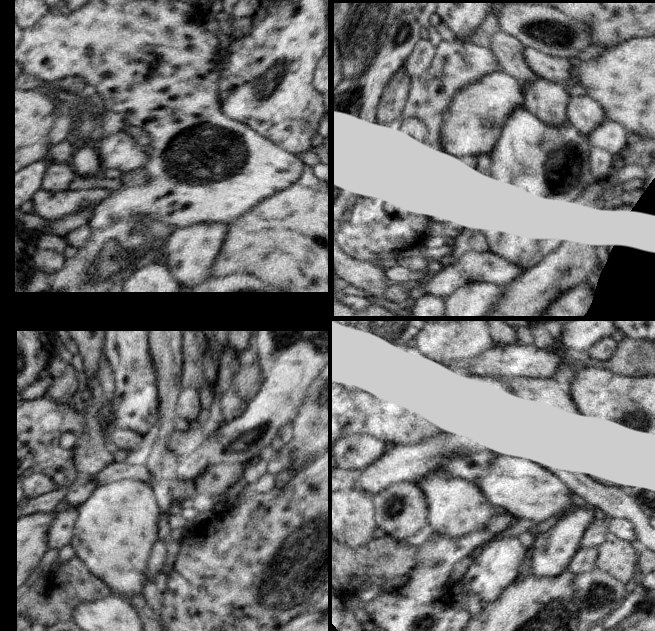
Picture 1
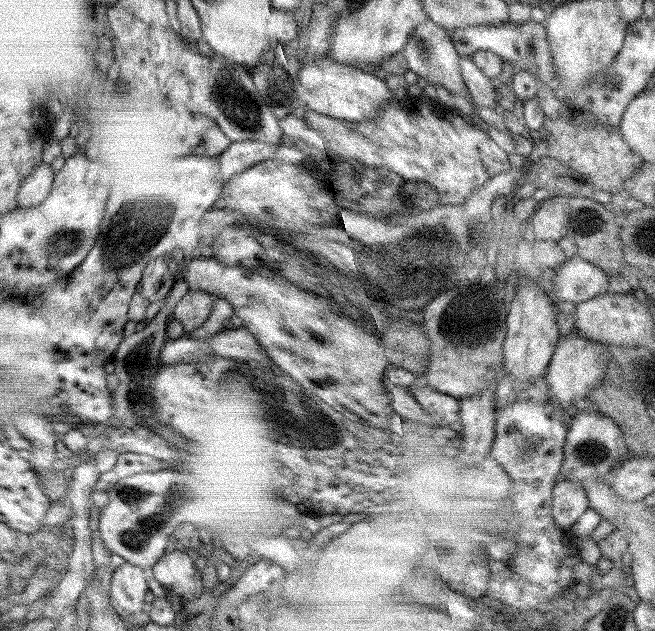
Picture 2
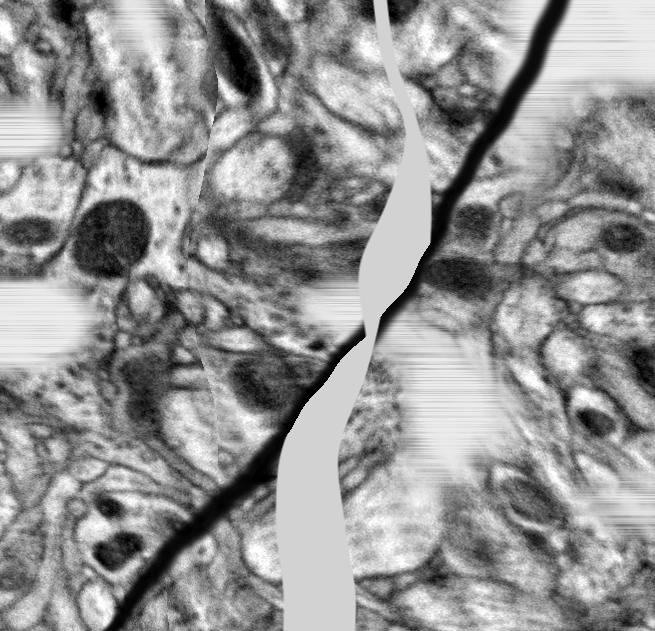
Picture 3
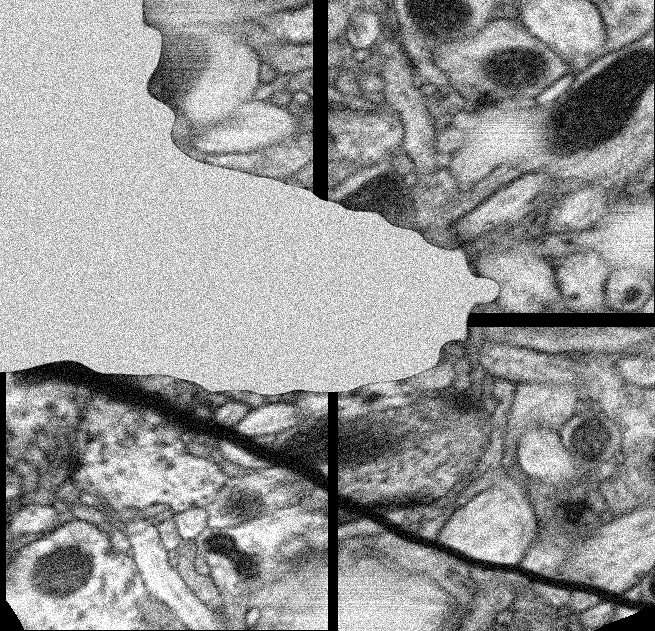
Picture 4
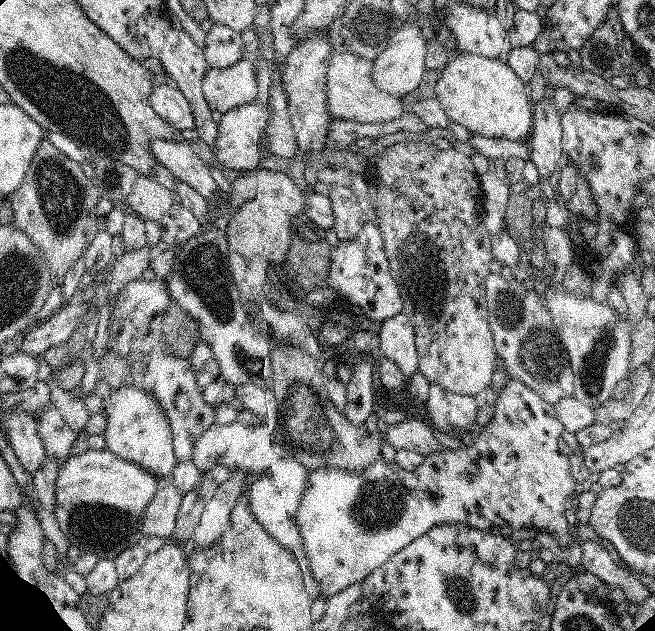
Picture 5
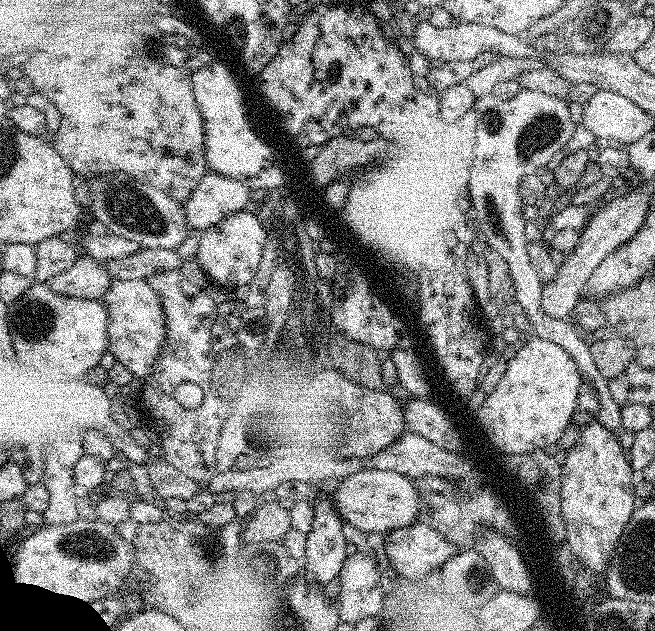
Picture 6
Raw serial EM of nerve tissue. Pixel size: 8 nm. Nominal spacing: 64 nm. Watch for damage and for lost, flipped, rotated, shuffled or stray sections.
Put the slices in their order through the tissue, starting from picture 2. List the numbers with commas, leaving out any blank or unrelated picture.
2, 3, 6, 1, 4, 5

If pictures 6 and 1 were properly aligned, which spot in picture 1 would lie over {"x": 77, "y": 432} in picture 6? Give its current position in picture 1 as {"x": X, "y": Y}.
{"x": 460, "y": 289}

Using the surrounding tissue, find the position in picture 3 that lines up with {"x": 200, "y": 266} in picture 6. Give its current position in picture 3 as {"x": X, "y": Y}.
{"x": 285, "y": 143}

